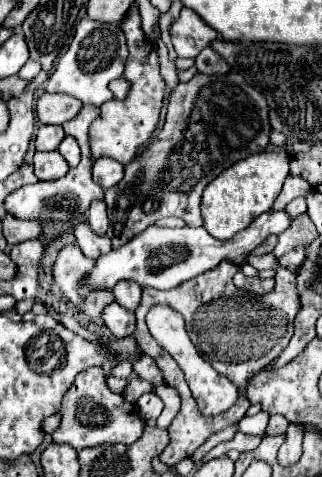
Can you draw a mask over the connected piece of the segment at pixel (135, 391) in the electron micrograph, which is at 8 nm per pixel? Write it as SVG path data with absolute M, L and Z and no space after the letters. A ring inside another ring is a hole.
M134 377L134 379L130 379L128 381L128 387L124 389L124 397L128 399L128 401L136 401L140 395L144 395L146 391L152 391L154 387L152 387L152 383L150 381L146 381L146 379L140 379L140 377Z

